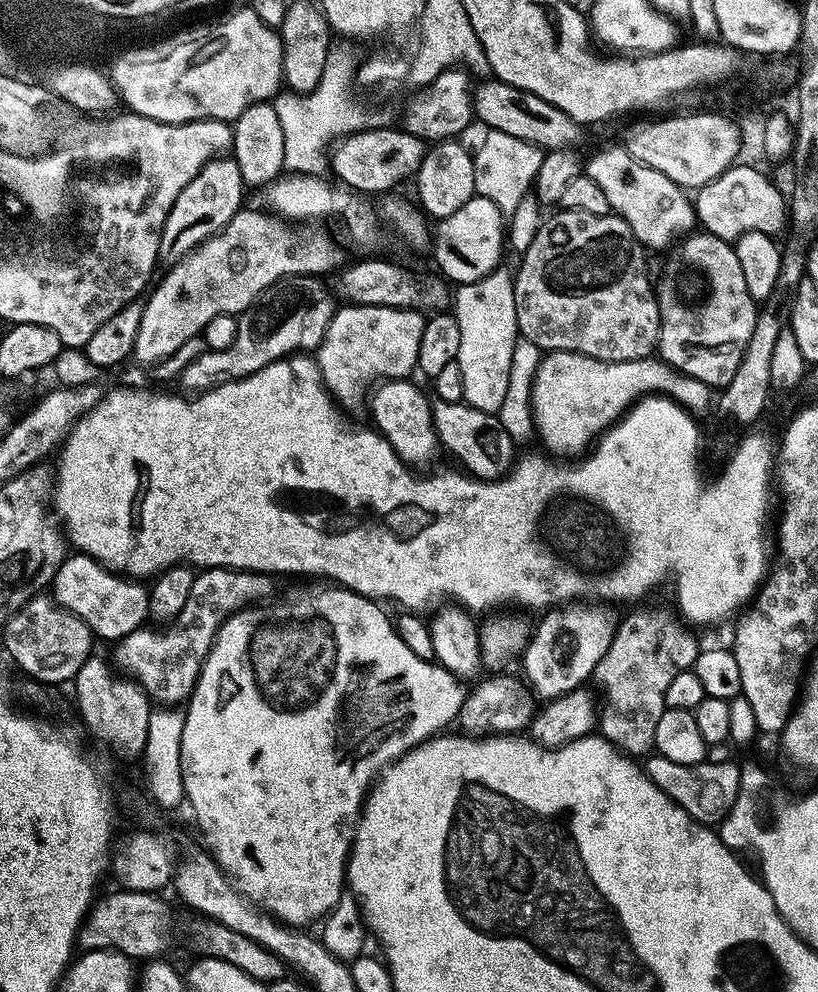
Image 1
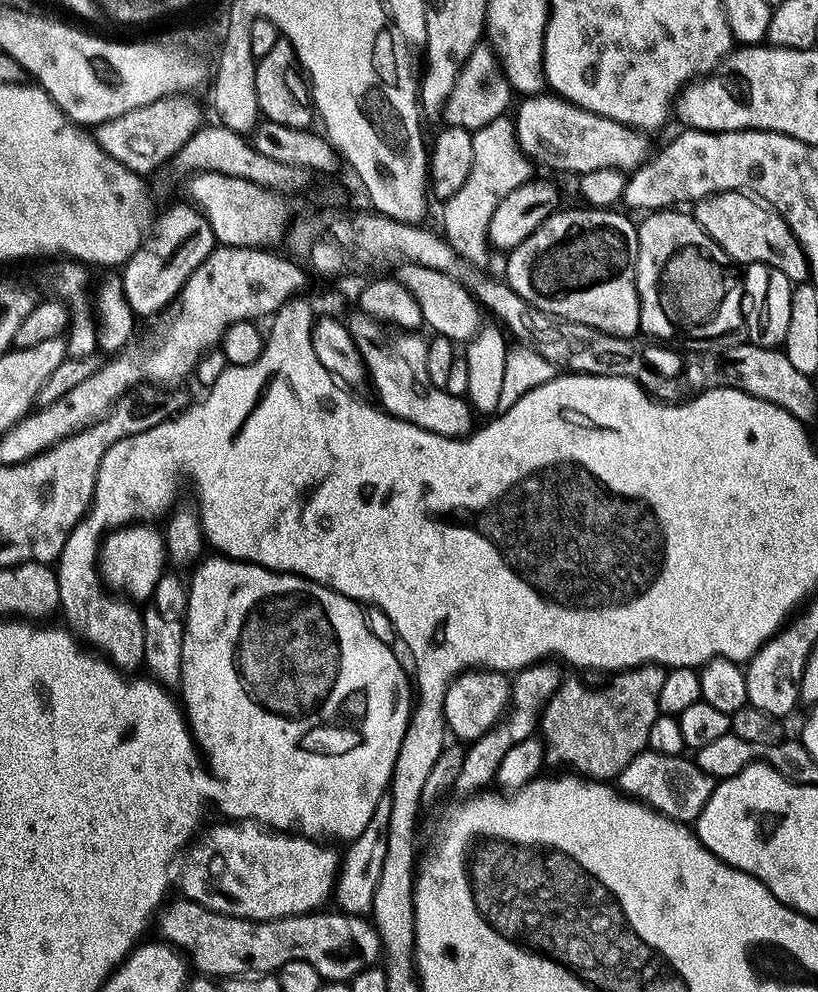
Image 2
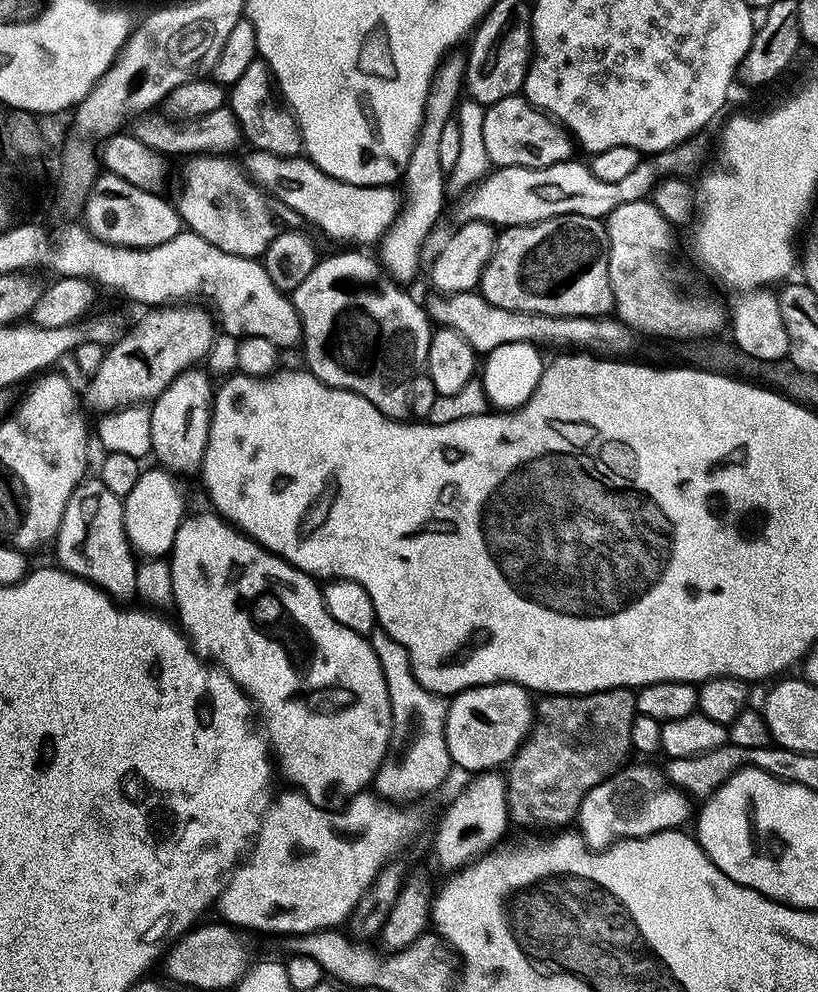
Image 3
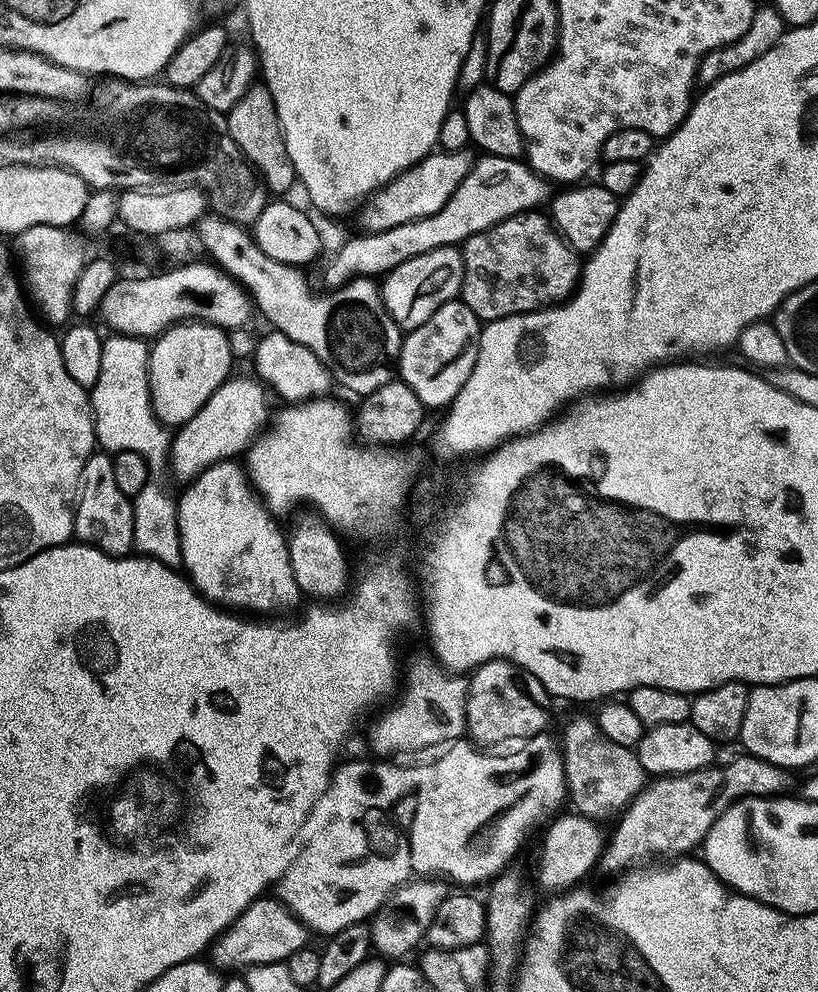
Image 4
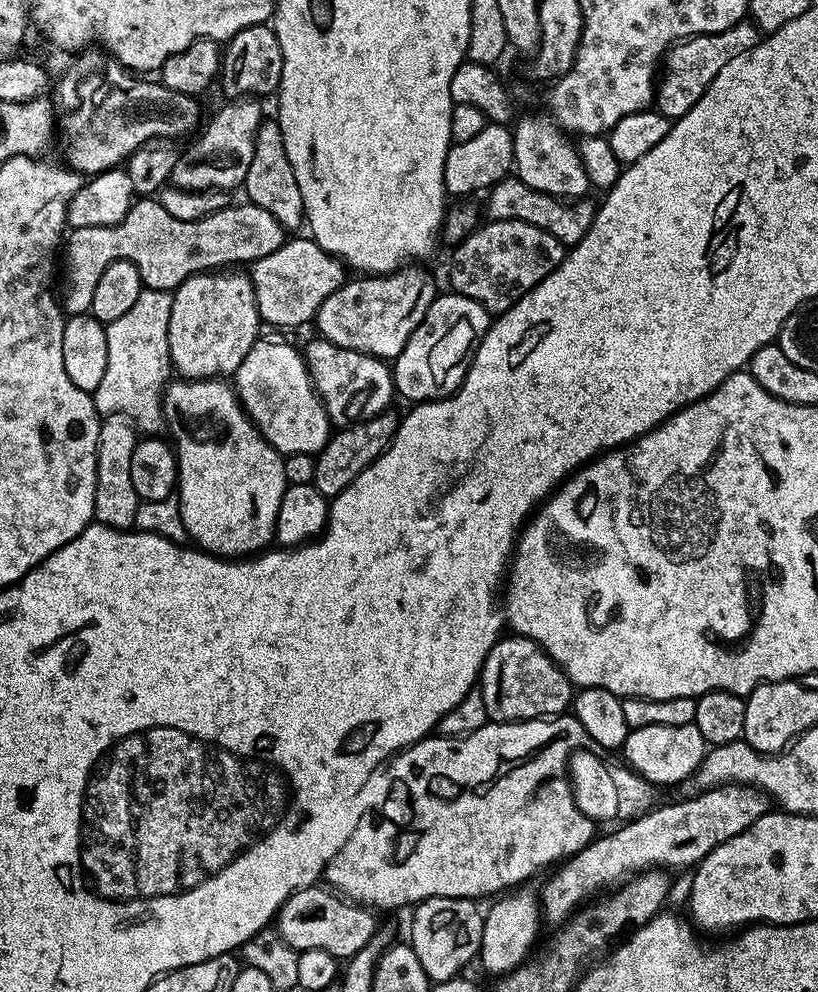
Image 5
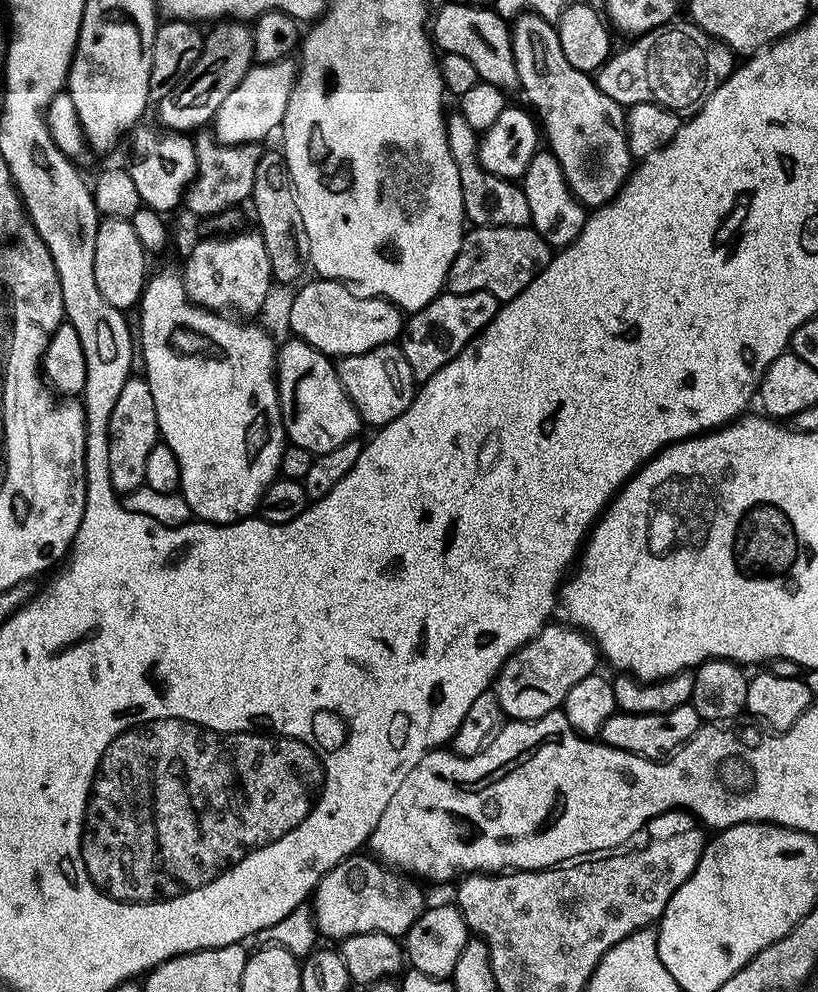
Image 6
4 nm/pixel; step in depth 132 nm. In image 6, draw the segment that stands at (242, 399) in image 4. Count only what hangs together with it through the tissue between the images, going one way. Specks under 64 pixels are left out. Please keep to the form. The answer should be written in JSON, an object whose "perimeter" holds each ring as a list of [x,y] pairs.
{"perimeter":[[[288,338],[285,344],[281,343],[276,358],[276,378],[280,389],[280,398],[283,401],[282,411],[286,425],[286,436],[291,443],[302,446],[314,454],[333,452],[339,448],[351,445],[352,439],[362,429],[360,411],[354,407],[351,398],[336,373],[336,364],[329,357],[316,348],[310,347],[304,340]]]}

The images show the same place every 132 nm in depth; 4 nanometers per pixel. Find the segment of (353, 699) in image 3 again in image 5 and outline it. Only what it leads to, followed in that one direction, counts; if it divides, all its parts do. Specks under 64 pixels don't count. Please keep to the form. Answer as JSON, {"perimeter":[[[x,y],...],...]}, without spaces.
{"perimeter":[[[213,378],[203,382],[169,383],[164,389],[163,412],[172,418],[176,408],[180,412],[193,412],[196,416],[213,416],[224,420],[224,440],[199,440],[188,432],[180,432],[174,439],[174,451],[178,465],[178,503],[184,531],[197,540],[203,551],[221,558],[248,558],[273,543],[276,535],[278,506],[282,506],[282,494],[290,483],[286,460],[278,449],[268,441],[259,428],[248,419],[237,393],[227,383]]]}

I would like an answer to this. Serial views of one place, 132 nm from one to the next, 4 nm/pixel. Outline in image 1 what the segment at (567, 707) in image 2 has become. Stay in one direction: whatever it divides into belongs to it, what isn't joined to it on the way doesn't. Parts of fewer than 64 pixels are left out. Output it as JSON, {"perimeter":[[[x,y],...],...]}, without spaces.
{"perimeter":[[[640,608],[625,620],[623,617],[616,625],[610,650],[602,654],[602,662],[598,662],[594,673],[594,684],[604,691],[604,700],[602,696],[602,707],[598,712],[599,735],[620,749],[621,753],[633,758],[643,757],[653,751],[654,730],[658,730],[658,722],[666,708],[666,689],[674,678],[678,678],[678,674],[689,671],[695,665],[696,656],[702,651],[701,645],[696,645],[695,638],[687,632],[689,629],[673,616],[668,612],[651,612],[648,608]]]}

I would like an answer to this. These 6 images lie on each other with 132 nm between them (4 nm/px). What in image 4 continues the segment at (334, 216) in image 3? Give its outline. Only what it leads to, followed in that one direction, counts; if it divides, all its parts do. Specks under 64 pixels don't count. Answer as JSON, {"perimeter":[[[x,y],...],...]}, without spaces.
{"perimeter":[[[433,150],[424,159],[419,160],[412,168],[407,168],[395,176],[388,184],[376,189],[371,196],[363,201],[364,209],[360,212],[360,224],[365,233],[385,232],[394,226],[408,224],[412,220],[421,220],[430,214],[438,214],[442,206],[458,190],[462,178],[472,169],[474,156],[471,151],[445,152]]]}

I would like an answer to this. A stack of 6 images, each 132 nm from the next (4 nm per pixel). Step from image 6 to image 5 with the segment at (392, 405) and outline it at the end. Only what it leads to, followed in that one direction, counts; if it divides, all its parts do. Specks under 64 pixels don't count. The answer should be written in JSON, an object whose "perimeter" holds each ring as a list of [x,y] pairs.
{"perimeter":[[[323,338],[315,339],[309,342],[308,349],[303,349],[302,355],[308,365],[308,373],[312,376],[312,383],[316,386],[316,393],[328,411],[328,419],[337,429],[357,423],[358,416],[355,416],[355,412],[359,400],[365,417],[381,416],[393,407],[392,370],[381,357],[354,348],[337,348]]]}

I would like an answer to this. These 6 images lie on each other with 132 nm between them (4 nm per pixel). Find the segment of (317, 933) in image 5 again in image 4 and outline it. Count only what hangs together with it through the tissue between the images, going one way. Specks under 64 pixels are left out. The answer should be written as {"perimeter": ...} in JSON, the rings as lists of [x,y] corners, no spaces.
{"perimeter":[[[261,898],[255,900],[245,912],[232,923],[222,935],[210,945],[210,963],[213,968],[232,974],[235,968],[247,970],[256,964],[279,964],[287,962],[294,950],[309,947],[309,929],[279,899]]]}

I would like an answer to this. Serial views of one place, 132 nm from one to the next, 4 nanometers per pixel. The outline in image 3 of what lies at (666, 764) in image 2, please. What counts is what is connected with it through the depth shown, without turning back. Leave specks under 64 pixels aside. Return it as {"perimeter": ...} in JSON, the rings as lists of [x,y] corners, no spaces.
{"perimeter":[[[632,762],[621,768],[616,775],[589,790],[580,803],[578,831],[584,843],[593,850],[603,850],[625,838],[683,829],[684,823],[693,819],[694,804],[692,808],[689,793],[679,786],[671,787],[660,788],[660,772],[648,764]]]}

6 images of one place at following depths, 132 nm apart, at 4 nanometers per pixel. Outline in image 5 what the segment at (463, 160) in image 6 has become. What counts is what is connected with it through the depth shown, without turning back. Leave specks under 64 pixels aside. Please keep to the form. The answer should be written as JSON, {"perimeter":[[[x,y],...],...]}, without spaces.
{"perimeter":[[[505,178],[500,183],[493,184],[487,196],[489,221],[513,219],[530,222],[530,226],[538,226],[544,232],[549,232],[565,246],[577,244],[584,237],[594,215],[594,204],[591,204],[591,199],[580,198],[575,202],[565,202],[526,186],[518,178]]]}

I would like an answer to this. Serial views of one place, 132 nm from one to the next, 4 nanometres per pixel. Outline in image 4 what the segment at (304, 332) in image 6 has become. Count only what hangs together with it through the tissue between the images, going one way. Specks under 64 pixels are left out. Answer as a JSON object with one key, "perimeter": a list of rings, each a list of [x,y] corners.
{"perimeter":[[[459,247],[435,248],[426,254],[418,254],[397,268],[393,268],[382,280],[384,305],[402,330],[422,326],[438,306],[459,297],[464,281],[464,253]]]}

